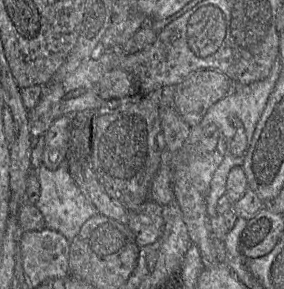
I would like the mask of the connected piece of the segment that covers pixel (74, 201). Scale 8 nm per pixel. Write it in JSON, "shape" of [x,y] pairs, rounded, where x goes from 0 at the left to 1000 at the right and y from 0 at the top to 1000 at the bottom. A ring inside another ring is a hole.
{"shape":[[[232,554],[194,588],[176,588],[151,567],[116,588],[141,633],[141,678],[123,709],[155,751],[158,785],[211,803],[250,837],[299,765],[349,737],[338,713],[264,637]]]}

